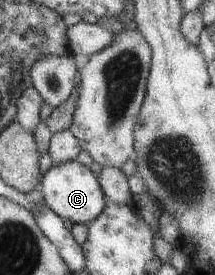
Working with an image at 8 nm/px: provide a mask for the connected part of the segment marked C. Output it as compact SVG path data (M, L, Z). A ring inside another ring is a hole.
M76 159L52 165L42 175L40 186L44 204L62 220L70 220L72 224L89 224L106 204L106 198L94 174Z

